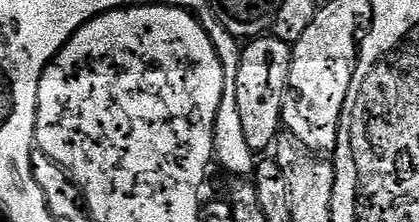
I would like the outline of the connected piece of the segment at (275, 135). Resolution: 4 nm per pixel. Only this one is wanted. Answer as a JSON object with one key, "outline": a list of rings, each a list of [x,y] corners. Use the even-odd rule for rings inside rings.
{"outline":[[[277,37],[251,39],[241,48],[242,56],[236,73],[236,109],[240,109],[240,126],[244,128],[244,137],[256,153],[266,153],[262,151],[269,147],[271,150],[279,138],[282,105],[290,82],[291,50],[291,44]]]}

